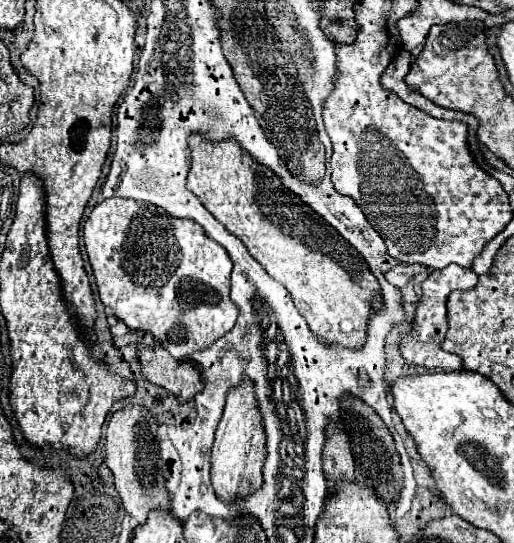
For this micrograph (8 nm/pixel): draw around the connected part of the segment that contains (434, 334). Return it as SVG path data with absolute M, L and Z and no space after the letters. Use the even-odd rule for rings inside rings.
M452 264L452 266L446 266L442 270L434 270L422 282L424 294L420 296L420 302L418 302L416 320L414 320L414 332L402 340L402 356L410 364L424 366L424 368L440 368L444 372L460 370L462 368L462 358L460 356L442 350L442 342L444 342L446 330L448 330L444 308L446 308L446 300L448 300L448 296L450 296L452 290L470 290L472 286L476 286L478 278L479 276L472 268L462 268L458 264Z

